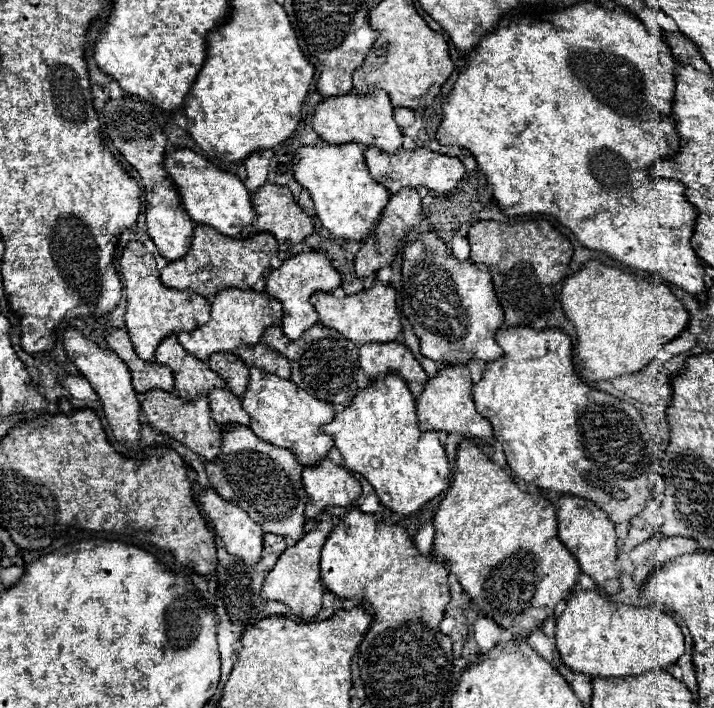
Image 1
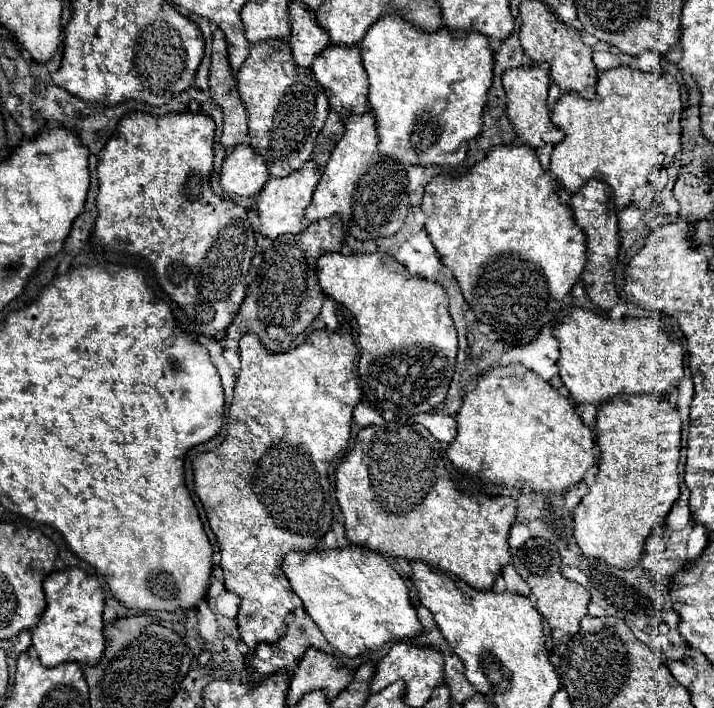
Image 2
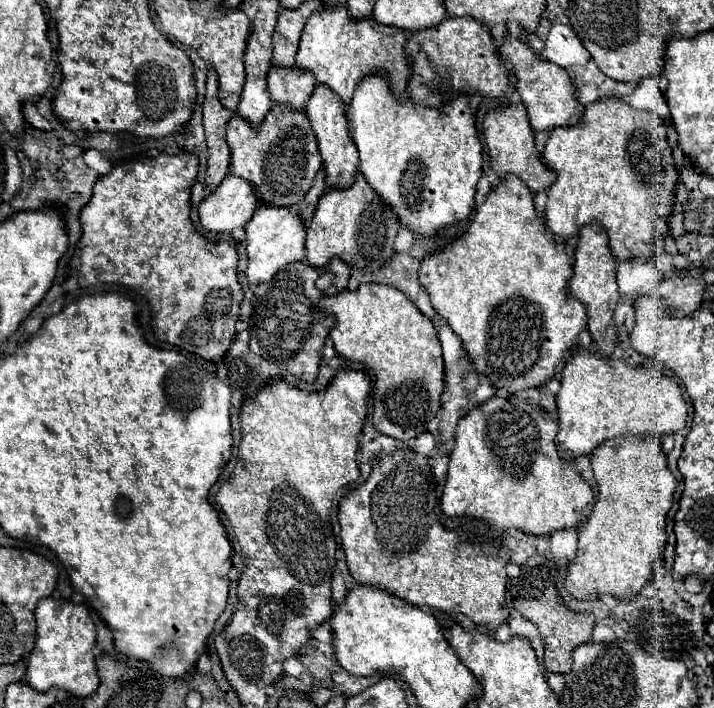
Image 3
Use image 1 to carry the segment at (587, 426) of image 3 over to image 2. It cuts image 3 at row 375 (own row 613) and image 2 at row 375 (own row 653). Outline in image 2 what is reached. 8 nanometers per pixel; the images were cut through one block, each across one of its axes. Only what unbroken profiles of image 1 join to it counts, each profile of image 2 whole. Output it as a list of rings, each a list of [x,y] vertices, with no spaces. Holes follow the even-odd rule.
[[[572,308],[570,320],[558,324],[554,328],[554,336],[560,342],[560,378],[562,384],[570,390],[570,398],[576,406],[594,404],[600,406],[612,400],[618,394],[656,394],[666,398],[684,378],[684,362],[682,362],[682,346],[680,342],[664,332],[668,324],[660,318],[628,318],[628,320],[612,320],[608,316],[600,316],[586,308]]]

